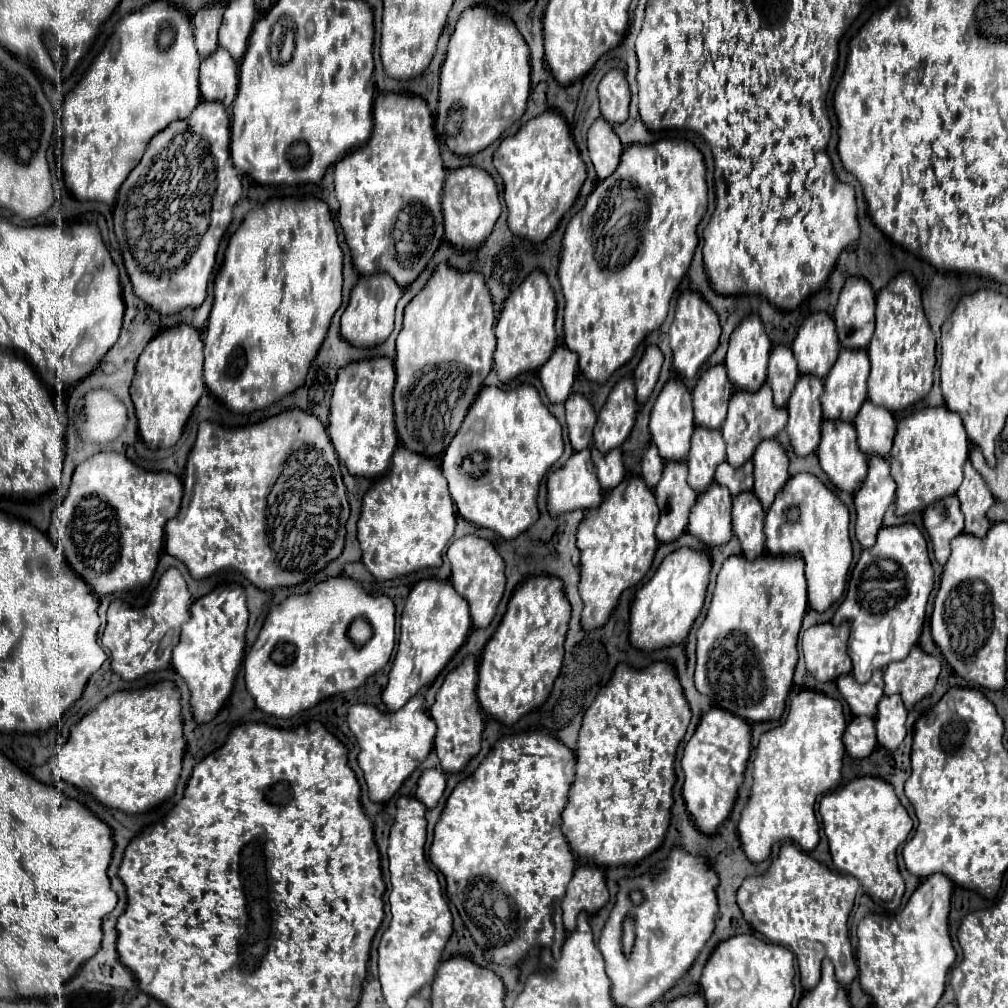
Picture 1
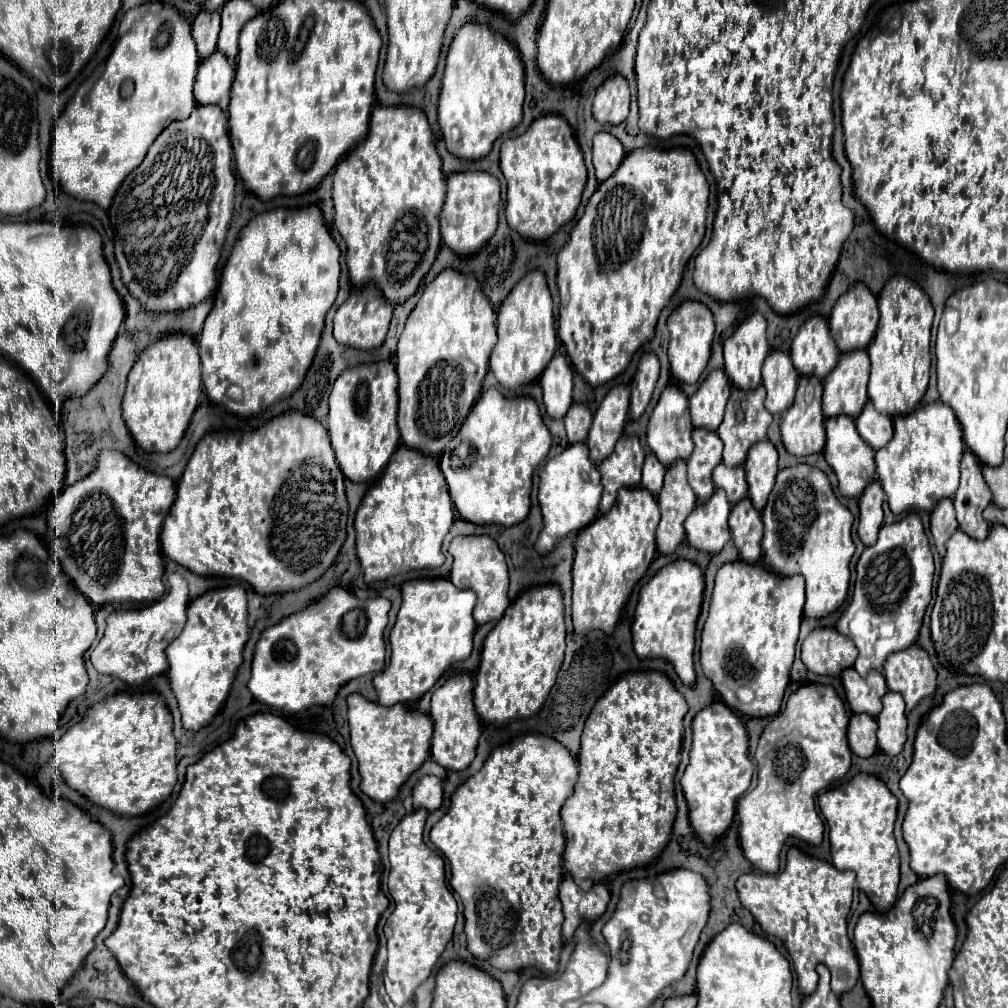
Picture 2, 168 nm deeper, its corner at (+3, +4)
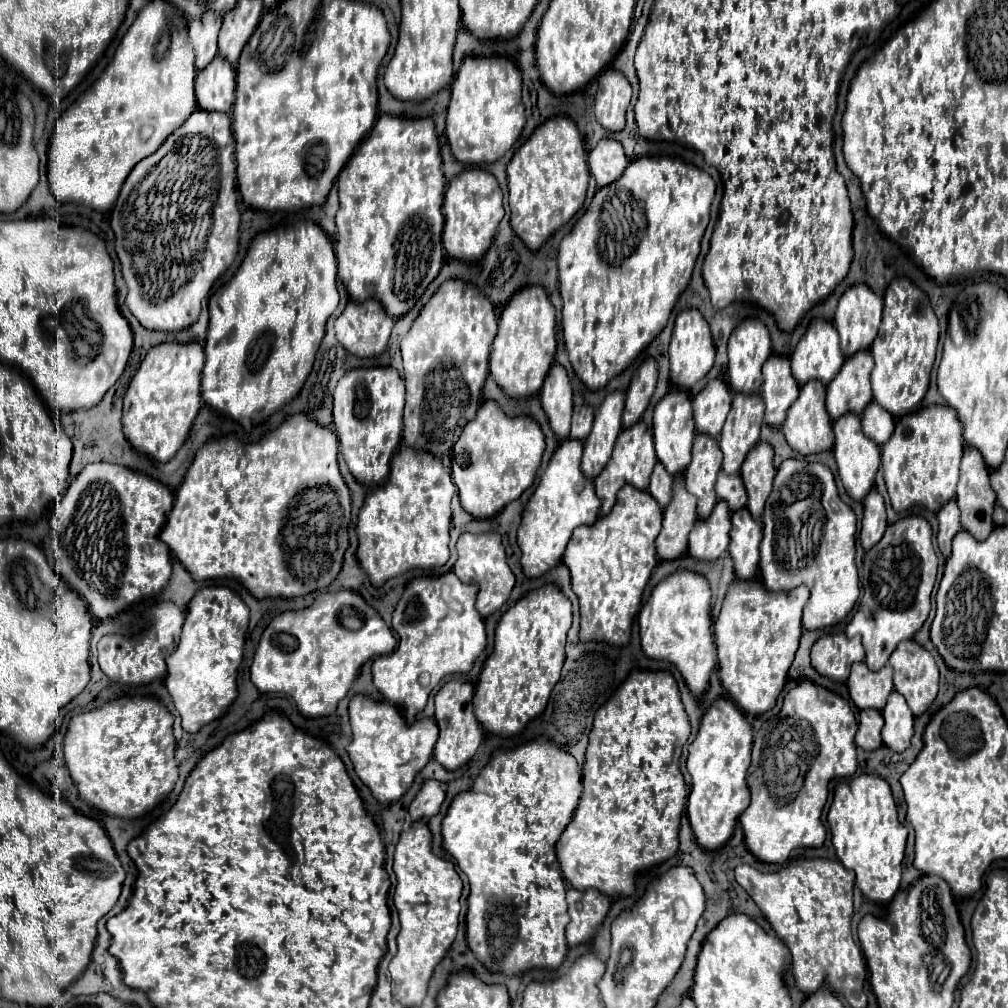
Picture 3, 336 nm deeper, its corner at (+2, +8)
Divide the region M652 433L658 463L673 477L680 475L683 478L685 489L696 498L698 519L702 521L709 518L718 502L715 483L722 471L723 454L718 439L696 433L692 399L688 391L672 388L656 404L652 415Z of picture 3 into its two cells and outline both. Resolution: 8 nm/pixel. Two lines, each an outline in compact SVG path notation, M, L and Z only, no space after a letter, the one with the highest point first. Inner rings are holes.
M672 388L659 403L656 404L652 415L652 433L654 448L658 463L676 477L683 475L692 459L692 445L696 436L693 421L692 399L688 391Z
M696 433L692 459L681 477L685 489L696 498L698 519L705 520L718 502L715 491L718 474L722 471L723 454L718 439Z

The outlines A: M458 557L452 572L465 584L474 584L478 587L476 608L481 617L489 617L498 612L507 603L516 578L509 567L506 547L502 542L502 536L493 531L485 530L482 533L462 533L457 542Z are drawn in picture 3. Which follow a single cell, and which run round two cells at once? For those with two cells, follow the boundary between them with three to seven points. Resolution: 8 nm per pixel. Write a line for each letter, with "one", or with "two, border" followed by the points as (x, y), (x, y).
A: one

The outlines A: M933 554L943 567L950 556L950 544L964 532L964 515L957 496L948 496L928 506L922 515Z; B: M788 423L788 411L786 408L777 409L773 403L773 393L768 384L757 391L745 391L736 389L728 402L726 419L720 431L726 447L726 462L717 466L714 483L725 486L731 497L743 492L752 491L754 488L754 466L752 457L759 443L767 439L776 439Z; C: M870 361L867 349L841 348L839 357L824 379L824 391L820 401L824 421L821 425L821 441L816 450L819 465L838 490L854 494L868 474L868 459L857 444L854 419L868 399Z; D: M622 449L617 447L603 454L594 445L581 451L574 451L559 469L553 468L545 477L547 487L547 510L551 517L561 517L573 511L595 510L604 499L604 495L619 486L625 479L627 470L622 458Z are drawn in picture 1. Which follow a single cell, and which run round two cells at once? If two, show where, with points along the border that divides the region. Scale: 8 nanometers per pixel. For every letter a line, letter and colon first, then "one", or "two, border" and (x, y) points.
A: one
B: two, border (726, 460), (735, 467), (748, 460), (751, 461)
C: two, border (824, 419), (842, 419), (852, 423)
D: two, border (590, 447), (591, 461), (594, 464), (598, 484), (605, 493)

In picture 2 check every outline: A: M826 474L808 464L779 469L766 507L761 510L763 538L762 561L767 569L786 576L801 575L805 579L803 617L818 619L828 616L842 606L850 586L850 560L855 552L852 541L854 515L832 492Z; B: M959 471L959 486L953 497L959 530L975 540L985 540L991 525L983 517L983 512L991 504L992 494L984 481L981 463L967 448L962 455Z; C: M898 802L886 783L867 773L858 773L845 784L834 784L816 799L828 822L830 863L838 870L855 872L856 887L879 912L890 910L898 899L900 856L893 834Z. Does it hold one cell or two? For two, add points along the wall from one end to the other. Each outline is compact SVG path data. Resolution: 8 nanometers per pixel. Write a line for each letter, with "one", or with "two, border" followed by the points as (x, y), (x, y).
A: one
B: one
C: one

